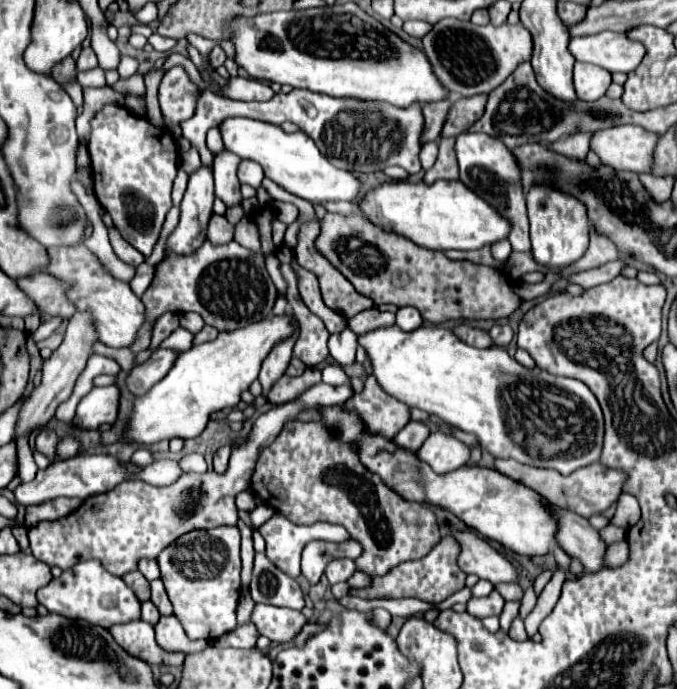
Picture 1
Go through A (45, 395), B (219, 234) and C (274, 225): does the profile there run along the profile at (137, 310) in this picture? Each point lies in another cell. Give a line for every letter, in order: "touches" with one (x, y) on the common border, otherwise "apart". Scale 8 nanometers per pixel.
A: touches (92, 321)
B: apart
C: touches (143, 325)

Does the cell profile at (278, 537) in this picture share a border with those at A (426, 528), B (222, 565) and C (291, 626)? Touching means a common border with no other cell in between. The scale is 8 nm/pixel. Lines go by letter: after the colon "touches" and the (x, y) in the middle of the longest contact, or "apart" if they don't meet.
A: touches (314, 522)
B: apart
C: apart

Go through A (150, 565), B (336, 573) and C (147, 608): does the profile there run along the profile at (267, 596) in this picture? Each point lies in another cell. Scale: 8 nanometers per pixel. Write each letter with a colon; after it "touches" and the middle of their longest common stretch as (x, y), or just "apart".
A: apart
B: apart
C: apart

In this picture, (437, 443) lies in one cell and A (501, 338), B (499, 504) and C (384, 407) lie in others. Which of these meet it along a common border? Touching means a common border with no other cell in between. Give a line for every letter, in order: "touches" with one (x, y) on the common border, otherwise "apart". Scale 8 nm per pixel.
A: apart
B: touches (434, 470)
C: apart

